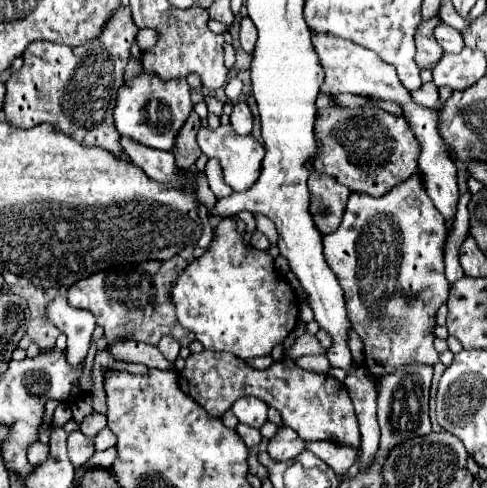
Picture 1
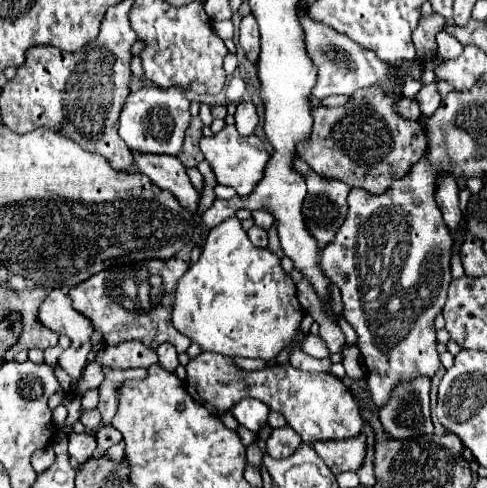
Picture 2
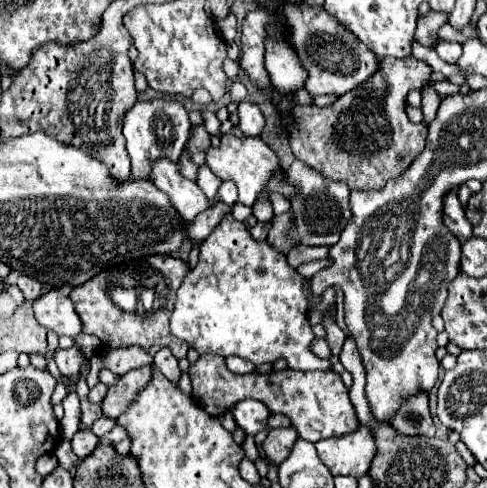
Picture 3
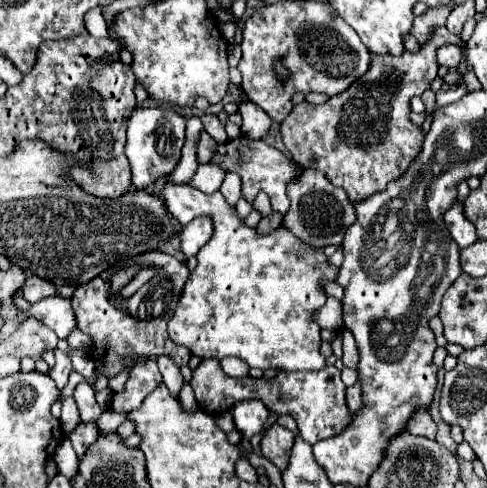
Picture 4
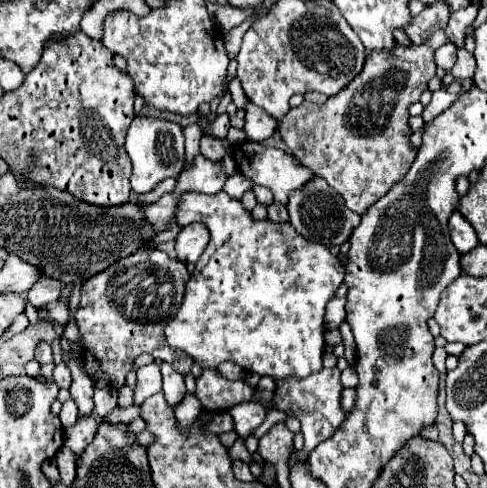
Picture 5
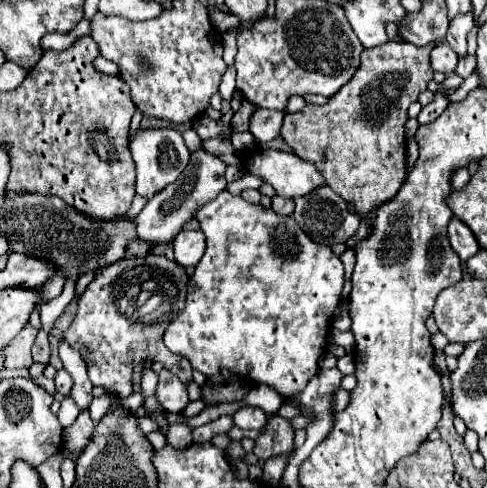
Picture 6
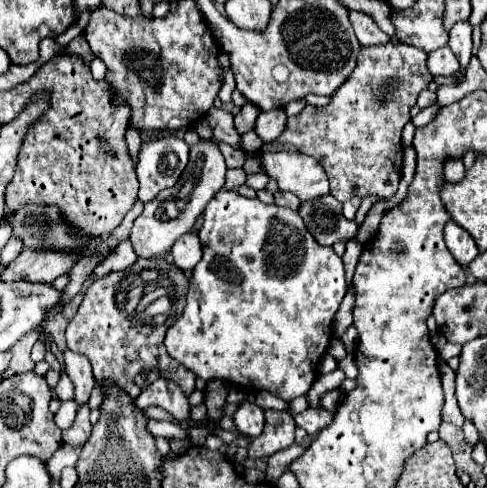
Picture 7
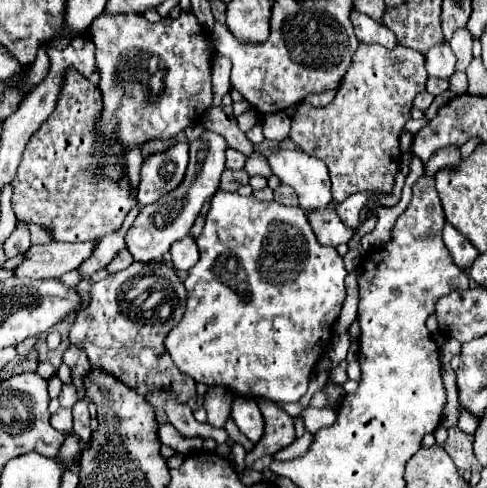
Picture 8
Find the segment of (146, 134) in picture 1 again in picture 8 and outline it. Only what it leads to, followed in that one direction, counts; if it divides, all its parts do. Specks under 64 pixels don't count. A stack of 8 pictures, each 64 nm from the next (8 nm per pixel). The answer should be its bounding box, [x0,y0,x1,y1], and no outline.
[138,142,188,206]

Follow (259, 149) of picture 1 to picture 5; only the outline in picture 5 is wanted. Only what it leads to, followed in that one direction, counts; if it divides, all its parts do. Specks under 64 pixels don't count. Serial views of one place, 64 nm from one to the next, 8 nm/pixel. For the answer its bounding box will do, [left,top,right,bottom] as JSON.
[232,140,312,206]

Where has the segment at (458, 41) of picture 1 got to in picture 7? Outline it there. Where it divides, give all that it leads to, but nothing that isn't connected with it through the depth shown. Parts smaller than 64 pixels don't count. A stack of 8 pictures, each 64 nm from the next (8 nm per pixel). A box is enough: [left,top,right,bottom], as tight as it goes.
[428,46,460,76]

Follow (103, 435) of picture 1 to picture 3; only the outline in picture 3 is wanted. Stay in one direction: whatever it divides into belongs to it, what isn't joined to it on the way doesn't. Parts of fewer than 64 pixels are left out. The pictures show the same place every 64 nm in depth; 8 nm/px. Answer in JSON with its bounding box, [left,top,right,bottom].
[100,426,126,446]

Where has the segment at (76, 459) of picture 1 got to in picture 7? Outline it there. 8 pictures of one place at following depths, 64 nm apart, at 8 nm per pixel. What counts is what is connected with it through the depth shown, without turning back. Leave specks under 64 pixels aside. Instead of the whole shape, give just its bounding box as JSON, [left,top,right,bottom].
[62,404,92,448]

